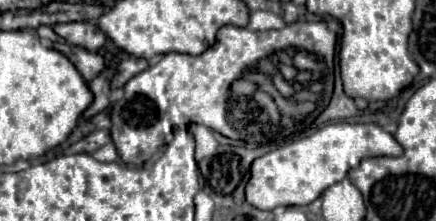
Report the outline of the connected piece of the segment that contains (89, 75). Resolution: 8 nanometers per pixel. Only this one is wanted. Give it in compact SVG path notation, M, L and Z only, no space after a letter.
M55 42L53 48L59 50L61 54L65 54L77 66L77 70L81 72L85 82L91 82L105 68L105 62L103 62L103 58L97 52L89 52L85 48L71 46L67 42Z

